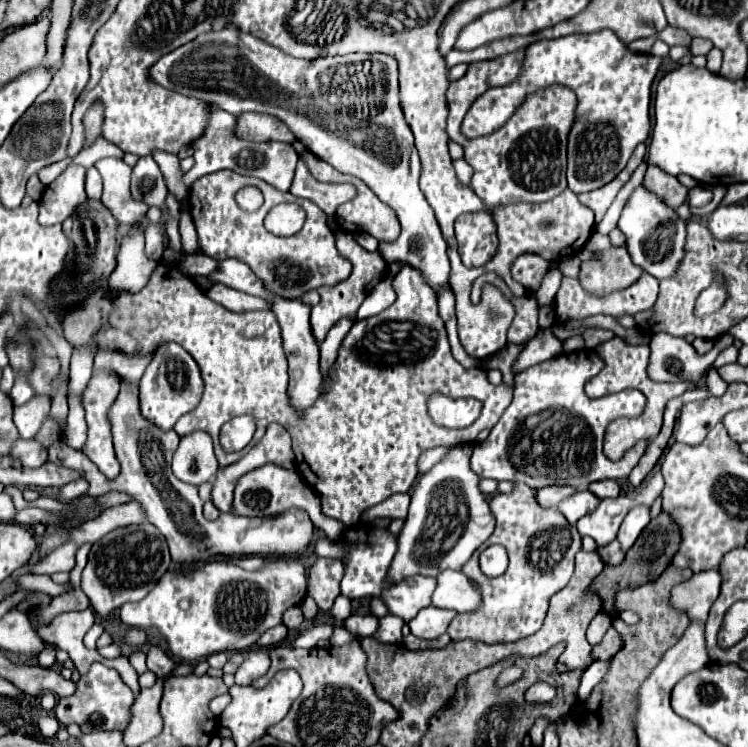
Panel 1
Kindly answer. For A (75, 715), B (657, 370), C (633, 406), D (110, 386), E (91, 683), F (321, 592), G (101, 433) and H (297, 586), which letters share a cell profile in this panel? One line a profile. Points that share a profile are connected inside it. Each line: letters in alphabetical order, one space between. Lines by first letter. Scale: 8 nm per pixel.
A E
B
C
D G
F
H

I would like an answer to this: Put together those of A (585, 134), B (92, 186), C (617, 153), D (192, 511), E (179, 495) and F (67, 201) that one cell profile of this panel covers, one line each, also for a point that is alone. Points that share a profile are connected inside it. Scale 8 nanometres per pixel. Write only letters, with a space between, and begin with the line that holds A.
A C
B
D E
F

